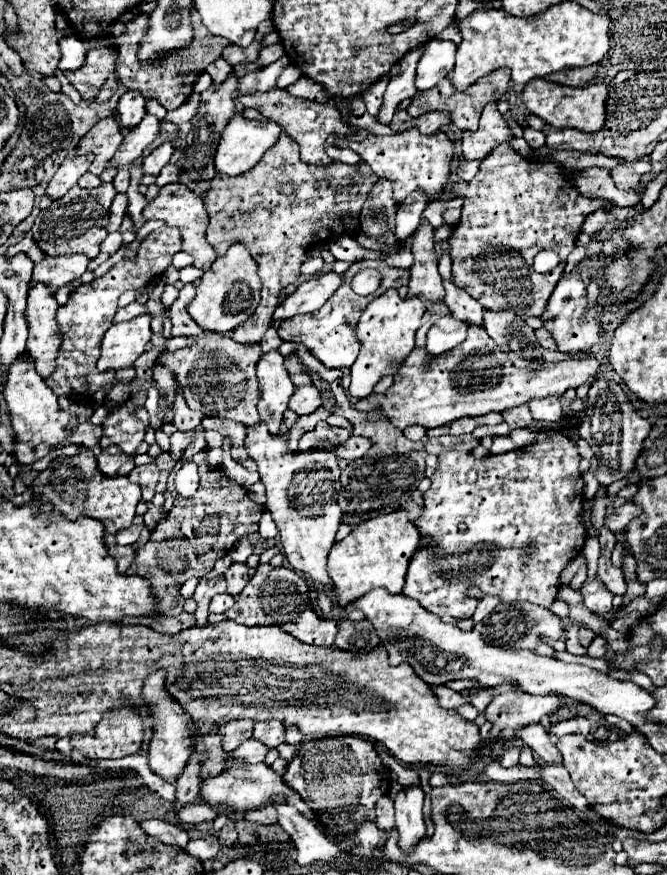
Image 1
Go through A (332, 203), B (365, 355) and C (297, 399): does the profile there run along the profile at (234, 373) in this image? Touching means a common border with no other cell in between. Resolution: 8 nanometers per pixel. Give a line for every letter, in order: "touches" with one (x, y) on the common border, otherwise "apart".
A: touches (241, 343)
B: apart
C: apart

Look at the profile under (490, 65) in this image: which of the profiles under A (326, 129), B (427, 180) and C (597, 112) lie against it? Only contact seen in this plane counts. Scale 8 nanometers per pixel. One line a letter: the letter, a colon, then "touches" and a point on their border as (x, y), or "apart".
A: apart
B: apart
C: touches (532, 80)

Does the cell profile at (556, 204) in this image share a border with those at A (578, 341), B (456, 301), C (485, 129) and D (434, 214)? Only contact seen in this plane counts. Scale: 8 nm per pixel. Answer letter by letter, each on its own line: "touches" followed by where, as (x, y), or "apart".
A: touches (551, 294)
B: touches (469, 294)
C: touches (493, 150)
D: touches (462, 200)

